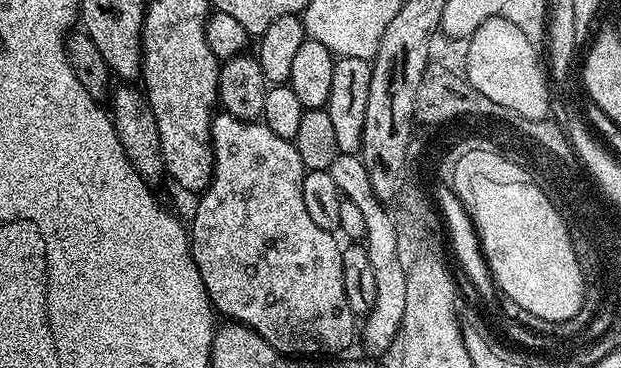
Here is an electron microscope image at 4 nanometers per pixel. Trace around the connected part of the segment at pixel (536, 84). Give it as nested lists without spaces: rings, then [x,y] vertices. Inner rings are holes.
[[[507,16],[491,17],[481,23],[465,46],[465,76],[469,84],[477,87],[481,95],[485,95],[485,99],[493,99],[493,103],[505,107],[508,114],[521,120],[548,120],[553,102],[551,103],[551,93],[547,90],[549,77],[544,62],[539,62],[540,50],[529,39],[525,39],[525,34]]]

